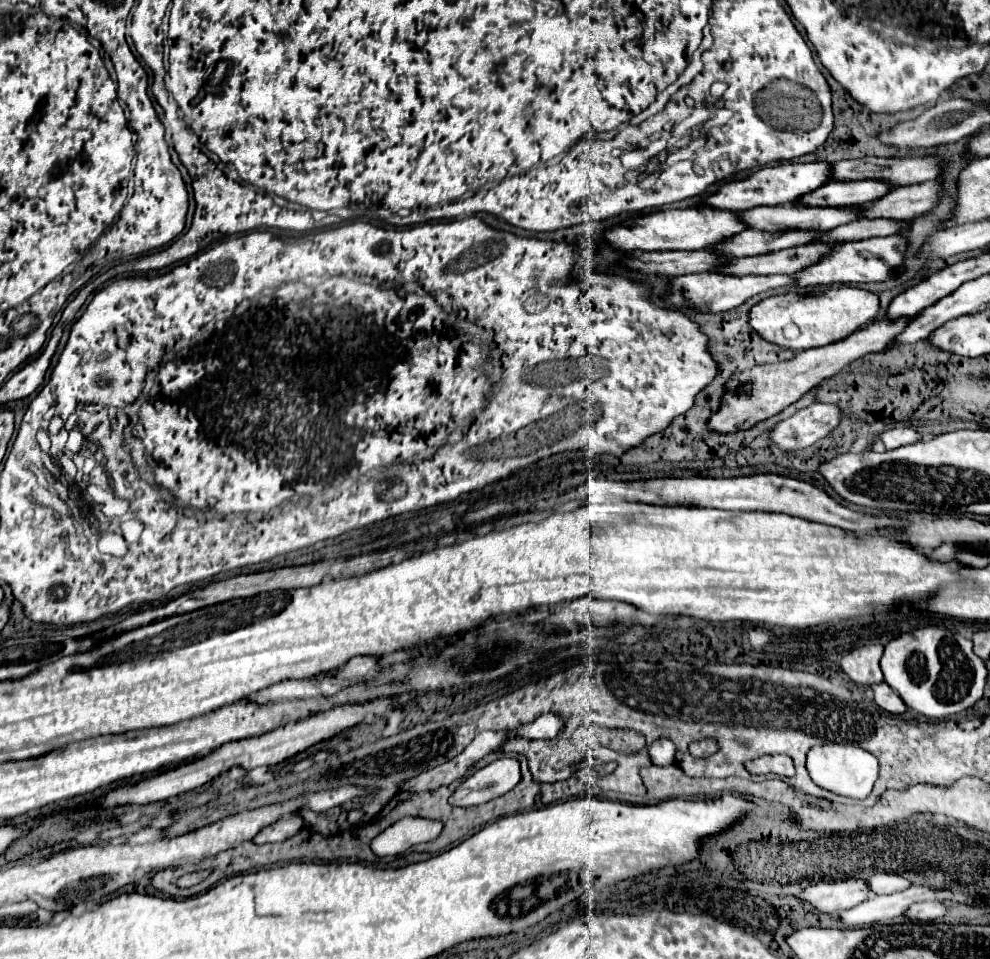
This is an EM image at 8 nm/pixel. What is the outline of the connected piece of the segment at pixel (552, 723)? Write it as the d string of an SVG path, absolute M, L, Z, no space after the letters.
M548 712L544 716L538 716L534 722L528 722L512 730L512 738L520 736L526 740L552 740L562 732L562 728L564 728L564 718L560 718L554 712Z

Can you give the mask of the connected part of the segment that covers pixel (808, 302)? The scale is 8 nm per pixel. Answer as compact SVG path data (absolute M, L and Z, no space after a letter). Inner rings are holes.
M836 286L818 294L782 294L772 296L750 310L750 328L770 344L778 344L790 350L808 350L828 346L856 332L868 324L878 314L878 294L854 288L854 286Z

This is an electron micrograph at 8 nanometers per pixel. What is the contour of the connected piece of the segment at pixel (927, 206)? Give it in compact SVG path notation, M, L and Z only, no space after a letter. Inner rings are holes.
M936 180L892 188L884 198L878 198L872 206L864 206L858 218L912 220L936 206L938 192L940 192L940 186Z

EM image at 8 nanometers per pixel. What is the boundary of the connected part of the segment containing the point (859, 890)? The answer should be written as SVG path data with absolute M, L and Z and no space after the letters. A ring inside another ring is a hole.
M854 878L842 882L830 882L830 884L818 882L814 886L808 886L796 898L802 900L804 904L810 904L818 912L838 914L866 900L868 888L864 886L864 880L854 880Z

